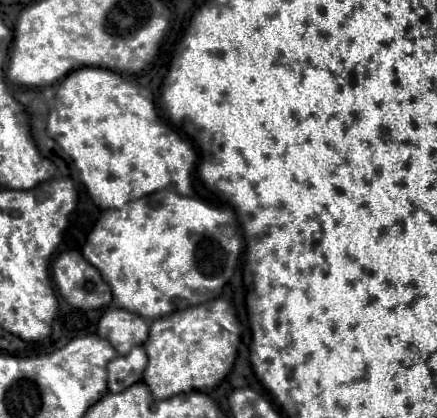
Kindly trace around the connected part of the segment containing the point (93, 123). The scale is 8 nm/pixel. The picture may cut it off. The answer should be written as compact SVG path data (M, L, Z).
M82 67L72 71L56 91L54 109L48 117L48 135L74 159L82 183L100 209L100 217L105 210L120 211L128 202L168 187L176 189L182 196L193 194L191 171L198 160L196 149L188 141L182 141L181 135L160 119L148 89L114 71L102 67Z

